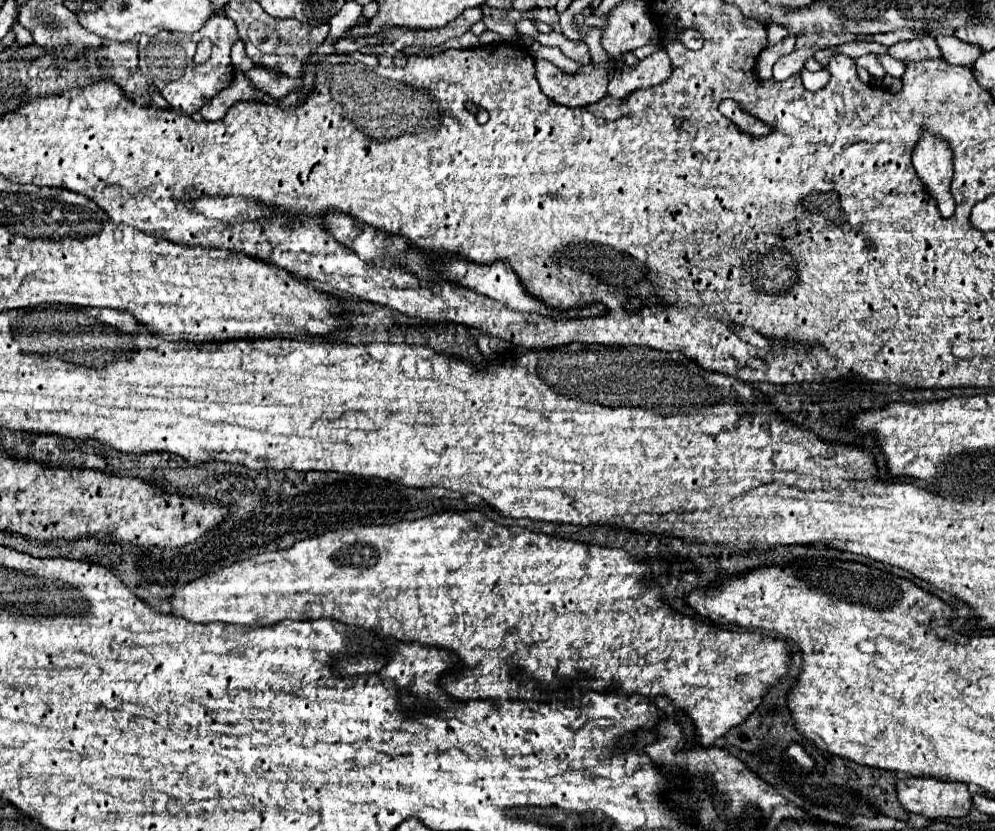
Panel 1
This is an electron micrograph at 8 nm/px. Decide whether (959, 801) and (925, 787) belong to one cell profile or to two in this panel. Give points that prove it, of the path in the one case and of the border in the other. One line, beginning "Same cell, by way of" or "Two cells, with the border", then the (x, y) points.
Same cell, by way of (958, 805), (944, 806)

